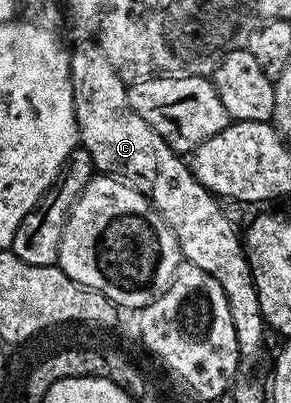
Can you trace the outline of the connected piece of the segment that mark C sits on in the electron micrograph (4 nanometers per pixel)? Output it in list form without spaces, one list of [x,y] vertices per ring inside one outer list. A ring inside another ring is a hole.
[[[102,44],[79,45],[75,50],[73,48],[70,50],[69,56],[71,98],[79,132],[79,145],[85,151],[89,151],[89,159],[93,159],[95,169],[100,174],[118,177],[119,180],[127,182],[157,210],[161,219],[169,227],[169,231],[173,231],[182,260],[186,264],[201,267],[203,271],[209,271],[213,279],[217,279],[217,283],[221,285],[227,296],[229,315],[233,319],[233,331],[237,333],[240,358],[257,356],[259,348],[263,345],[263,329],[265,330],[263,312],[259,307],[255,280],[243,250],[240,230],[235,230],[234,223],[227,218],[226,211],[219,206],[220,198],[199,183],[191,172],[190,164],[180,154],[174,153],[169,143],[165,143],[165,139],[161,139],[161,135],[157,135],[153,127],[149,127],[149,123],[145,123],[145,119],[141,119],[141,115],[133,111],[127,94],[128,82],[123,81],[121,75],[117,75],[113,63],[109,63],[105,55]]]

